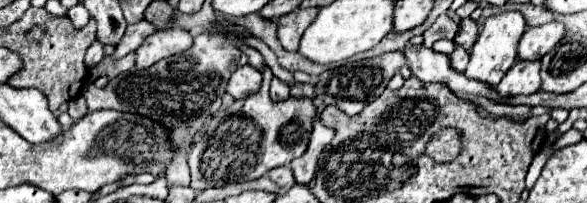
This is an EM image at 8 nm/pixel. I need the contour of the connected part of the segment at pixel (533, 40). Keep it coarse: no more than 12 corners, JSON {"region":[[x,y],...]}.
{"region":[[560,22],[528,28],[518,60],[540,60],[564,36]]}

